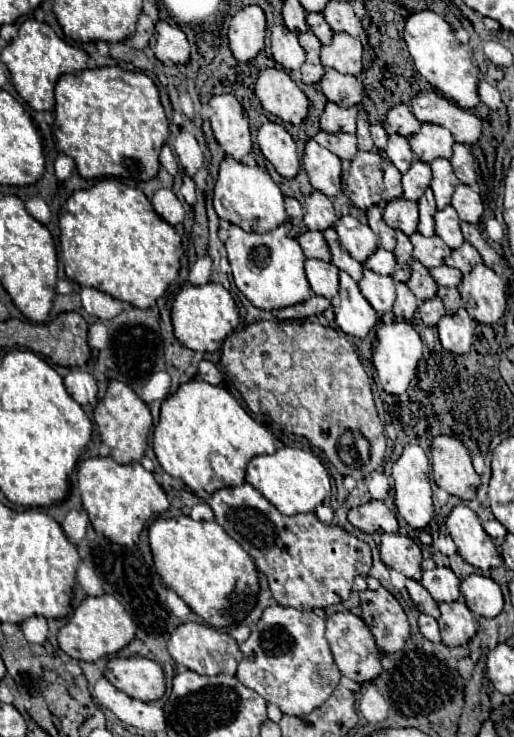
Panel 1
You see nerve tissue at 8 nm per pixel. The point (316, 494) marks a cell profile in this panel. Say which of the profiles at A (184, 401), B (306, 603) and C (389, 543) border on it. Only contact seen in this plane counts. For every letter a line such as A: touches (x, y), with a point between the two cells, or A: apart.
A: touches (252, 458)
B: touches (272, 503)
C: apart

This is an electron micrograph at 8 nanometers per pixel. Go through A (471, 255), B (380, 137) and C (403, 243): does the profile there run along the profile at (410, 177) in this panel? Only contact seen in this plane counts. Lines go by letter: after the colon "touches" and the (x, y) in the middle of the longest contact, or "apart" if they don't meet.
A: apart
B: apart
C: apart

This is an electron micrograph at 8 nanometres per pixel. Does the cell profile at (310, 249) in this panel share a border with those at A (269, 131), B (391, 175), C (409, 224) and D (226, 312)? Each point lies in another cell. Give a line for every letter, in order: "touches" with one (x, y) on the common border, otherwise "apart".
A: apart
B: apart
C: apart
D: apart

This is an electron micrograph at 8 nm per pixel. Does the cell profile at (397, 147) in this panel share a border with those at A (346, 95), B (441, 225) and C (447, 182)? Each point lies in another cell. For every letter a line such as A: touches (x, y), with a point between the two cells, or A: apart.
A: apart
B: apart
C: apart

